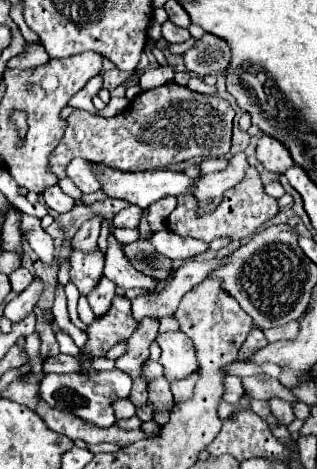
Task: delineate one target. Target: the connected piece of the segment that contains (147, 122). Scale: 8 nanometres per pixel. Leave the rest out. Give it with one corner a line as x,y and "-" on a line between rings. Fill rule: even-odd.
168,82
164,86
140,92
130,106
114,118
74,110
68,116
68,128
60,146
50,156
50,168
58,178
64,178
66,166
72,158
84,158
88,162
112,166
124,172
166,168
190,158
222,158
230,150
232,120
234,110
228,100
198,94
188,86
-
162,112
164,124
160,126

